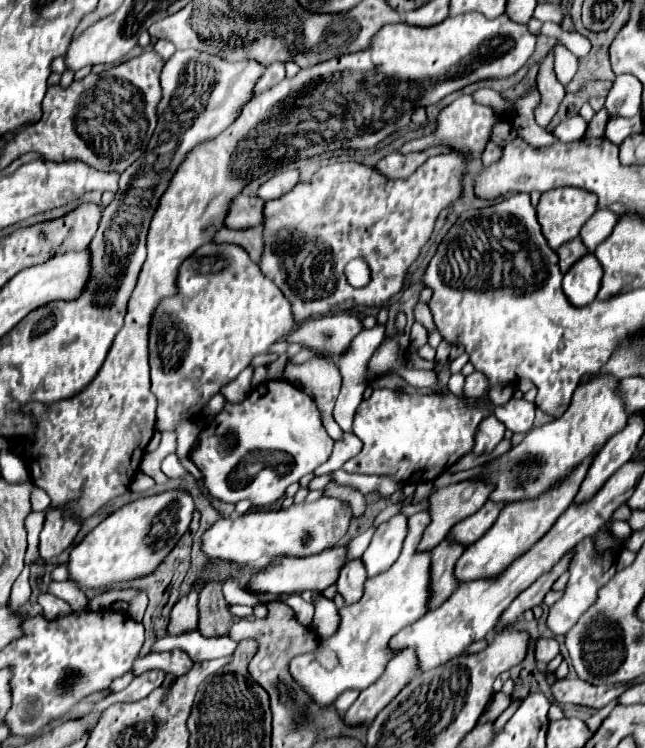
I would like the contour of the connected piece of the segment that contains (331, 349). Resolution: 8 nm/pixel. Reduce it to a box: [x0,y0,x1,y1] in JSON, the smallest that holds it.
[288,316,362,354]

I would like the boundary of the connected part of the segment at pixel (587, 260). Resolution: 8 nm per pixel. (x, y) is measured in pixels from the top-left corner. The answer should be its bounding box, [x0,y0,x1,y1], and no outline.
[564,254,602,306]

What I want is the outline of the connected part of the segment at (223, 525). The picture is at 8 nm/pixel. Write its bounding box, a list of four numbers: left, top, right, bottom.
[202,498,352,564]

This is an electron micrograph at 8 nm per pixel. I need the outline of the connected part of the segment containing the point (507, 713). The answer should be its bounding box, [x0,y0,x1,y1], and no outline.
[494,699,523,732]

